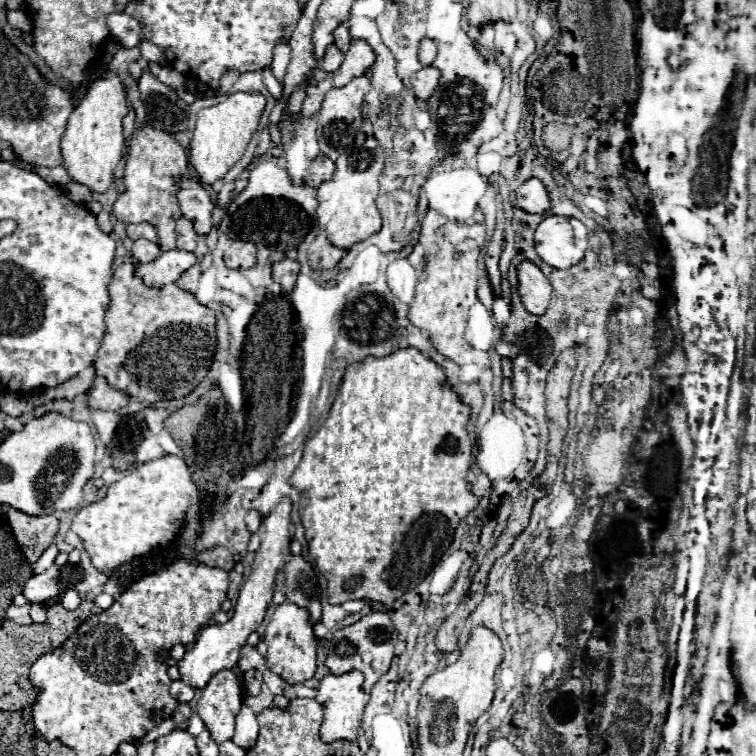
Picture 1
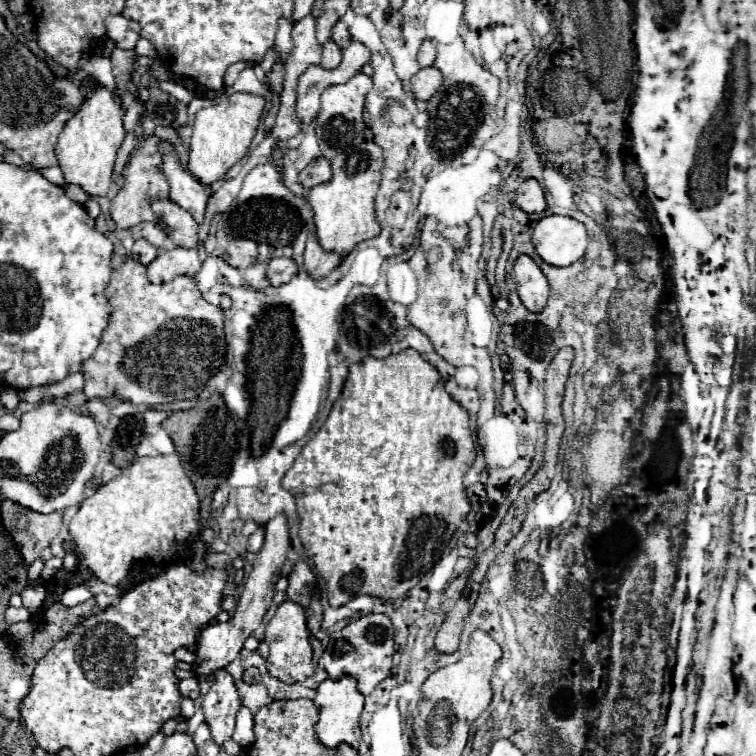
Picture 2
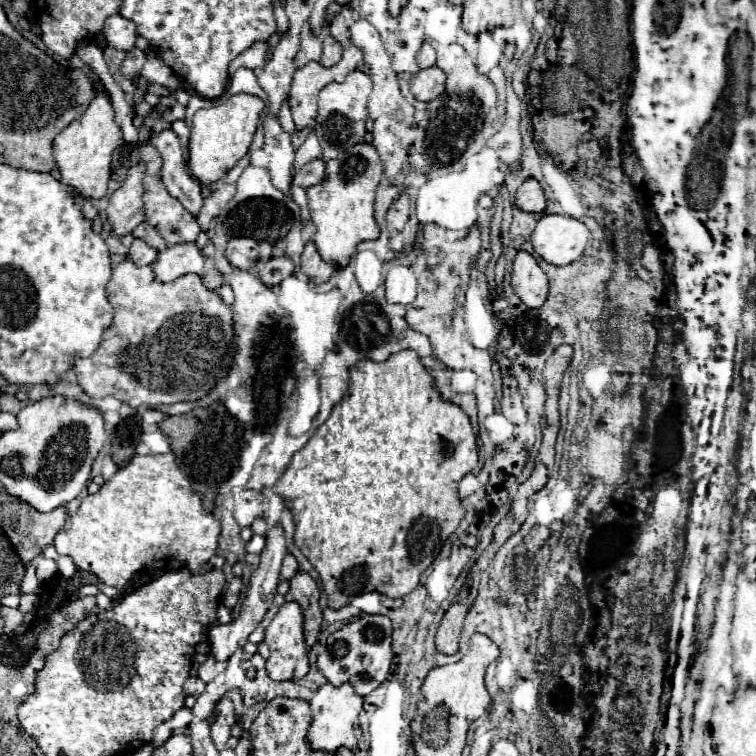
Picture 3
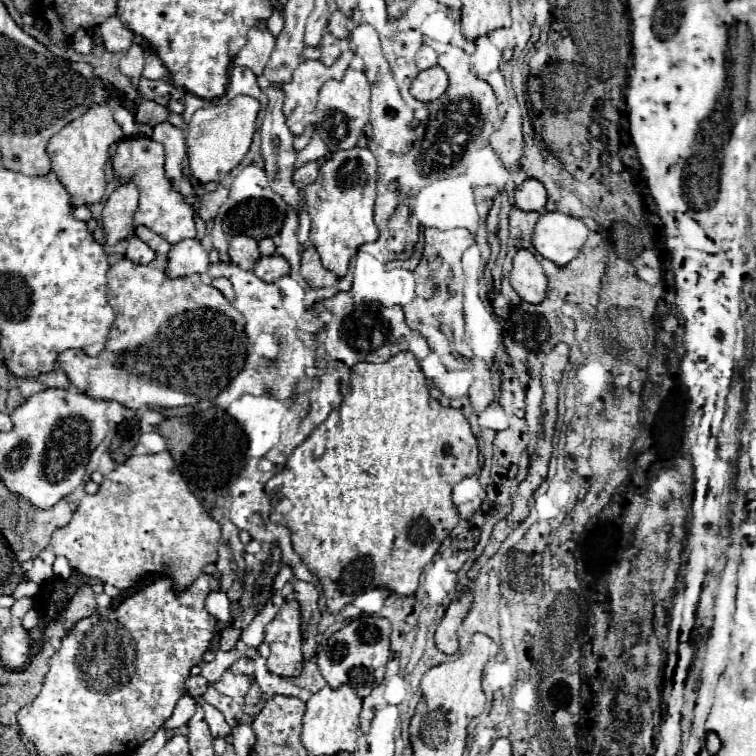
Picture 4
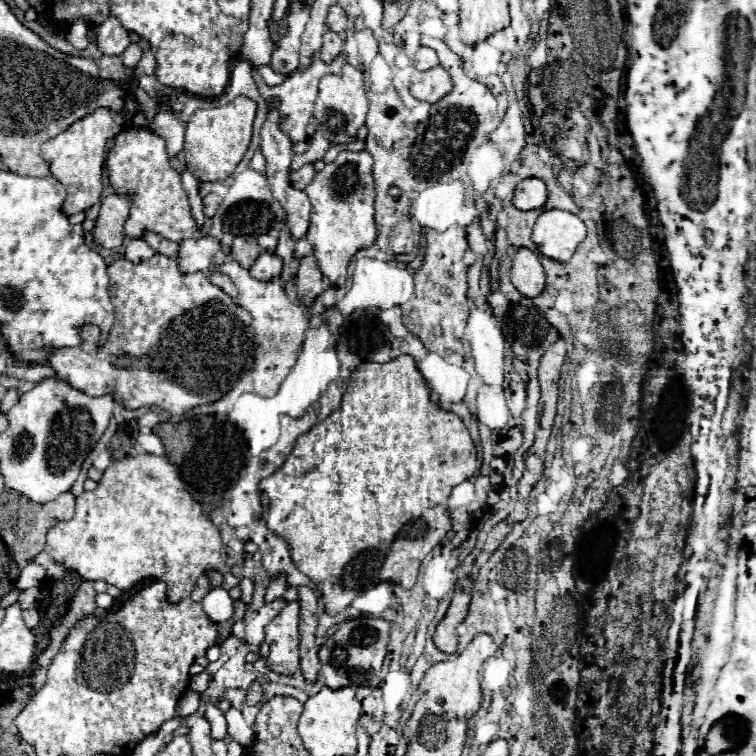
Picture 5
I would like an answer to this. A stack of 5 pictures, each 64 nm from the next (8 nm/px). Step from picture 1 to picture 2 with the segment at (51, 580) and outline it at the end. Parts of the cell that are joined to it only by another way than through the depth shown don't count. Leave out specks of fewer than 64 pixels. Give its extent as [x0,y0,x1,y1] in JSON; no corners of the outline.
[22,584,46,610]

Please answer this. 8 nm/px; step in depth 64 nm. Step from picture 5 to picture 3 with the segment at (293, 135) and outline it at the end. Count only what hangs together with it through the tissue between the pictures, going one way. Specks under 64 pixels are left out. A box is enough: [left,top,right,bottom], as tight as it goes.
[288,46,362,130]

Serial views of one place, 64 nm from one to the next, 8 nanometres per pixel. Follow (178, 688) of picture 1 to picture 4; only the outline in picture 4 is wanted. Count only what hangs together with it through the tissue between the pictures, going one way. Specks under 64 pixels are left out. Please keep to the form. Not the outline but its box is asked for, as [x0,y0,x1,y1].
[186,676,208,698]

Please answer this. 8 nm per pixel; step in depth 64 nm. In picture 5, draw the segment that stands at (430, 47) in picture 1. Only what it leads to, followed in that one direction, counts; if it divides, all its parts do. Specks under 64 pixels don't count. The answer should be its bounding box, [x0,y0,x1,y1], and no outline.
[414,46,438,70]

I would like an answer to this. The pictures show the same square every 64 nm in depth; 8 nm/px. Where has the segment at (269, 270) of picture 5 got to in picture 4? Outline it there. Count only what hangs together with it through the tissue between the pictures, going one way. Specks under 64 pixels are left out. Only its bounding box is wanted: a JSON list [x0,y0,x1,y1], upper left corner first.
[254,254,290,282]

